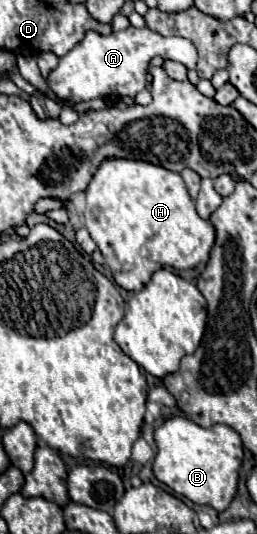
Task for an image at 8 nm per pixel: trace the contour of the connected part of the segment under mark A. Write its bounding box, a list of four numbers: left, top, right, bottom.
[46,28,196,102]

